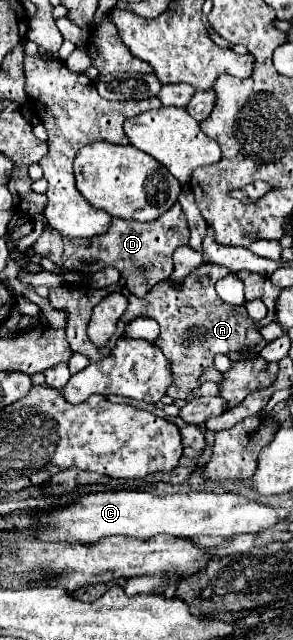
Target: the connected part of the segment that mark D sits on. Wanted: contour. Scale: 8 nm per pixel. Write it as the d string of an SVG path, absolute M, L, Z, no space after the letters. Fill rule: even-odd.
M176 203L160 219L150 221L150 223L114 219L112 229L106 235L98 235L96 239L64 237L56 229L50 229L48 225L44 225L42 235L34 243L34 249L38 255L52 259L56 265L74 273L82 273L82 275L94 275L96 271L104 267L116 267L124 279L128 275L142 275L142 285L150 289L156 283L170 277L174 269L172 253L180 245L188 245L188 237L190 237L188 221L184 217L184 211Z

